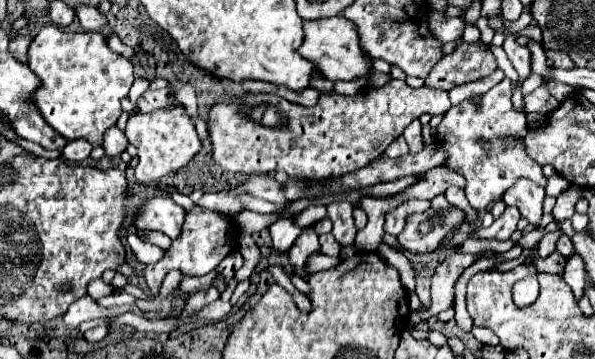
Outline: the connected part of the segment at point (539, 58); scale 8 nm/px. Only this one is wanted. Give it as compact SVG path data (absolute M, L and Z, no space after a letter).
M530 40L528 48L532 50L532 72L536 72L536 74L544 76L544 78L546 78L546 82L548 82L548 78L550 78L550 76L546 76L546 74L548 74L550 66L546 64L546 54L544 54L542 46L540 46L540 44L536 44L534 40Z

